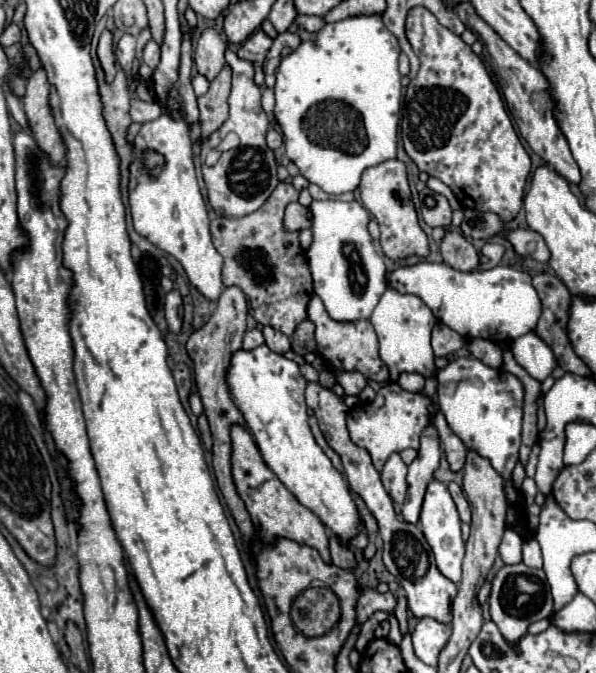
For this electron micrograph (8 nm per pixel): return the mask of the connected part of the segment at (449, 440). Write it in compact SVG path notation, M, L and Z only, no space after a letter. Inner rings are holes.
M436 411L434 417L432 417L438 433L440 433L440 441L444 445L444 451L446 451L446 459L450 463L450 469L452 471L460 471L464 467L464 461L466 461L466 453L468 449L464 447L464 443L452 433L452 429L448 427L442 411Z

